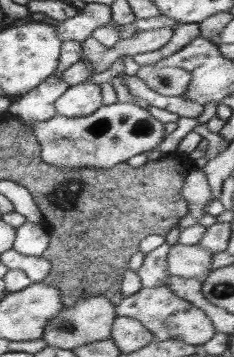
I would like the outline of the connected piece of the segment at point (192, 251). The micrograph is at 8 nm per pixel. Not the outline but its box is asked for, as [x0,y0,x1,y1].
[166,244,213,279]

